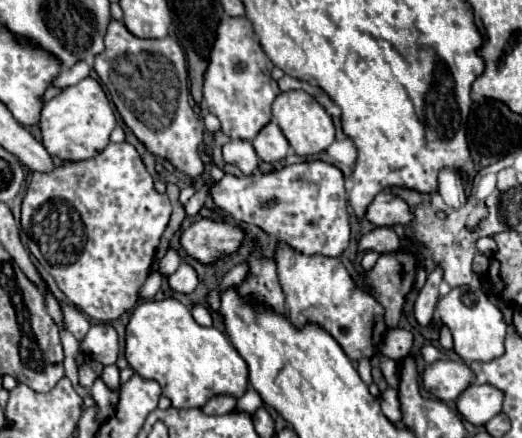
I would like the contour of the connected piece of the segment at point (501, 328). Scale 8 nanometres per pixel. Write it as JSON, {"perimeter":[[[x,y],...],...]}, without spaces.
{"perimeter":[[[474,279],[472,285],[454,287],[450,293],[442,295],[436,303],[436,313],[440,315],[442,323],[450,329],[454,337],[454,351],[464,361],[490,361],[502,355],[504,351],[504,337],[506,337],[506,321],[496,305],[492,305],[482,291],[480,283]]]}

